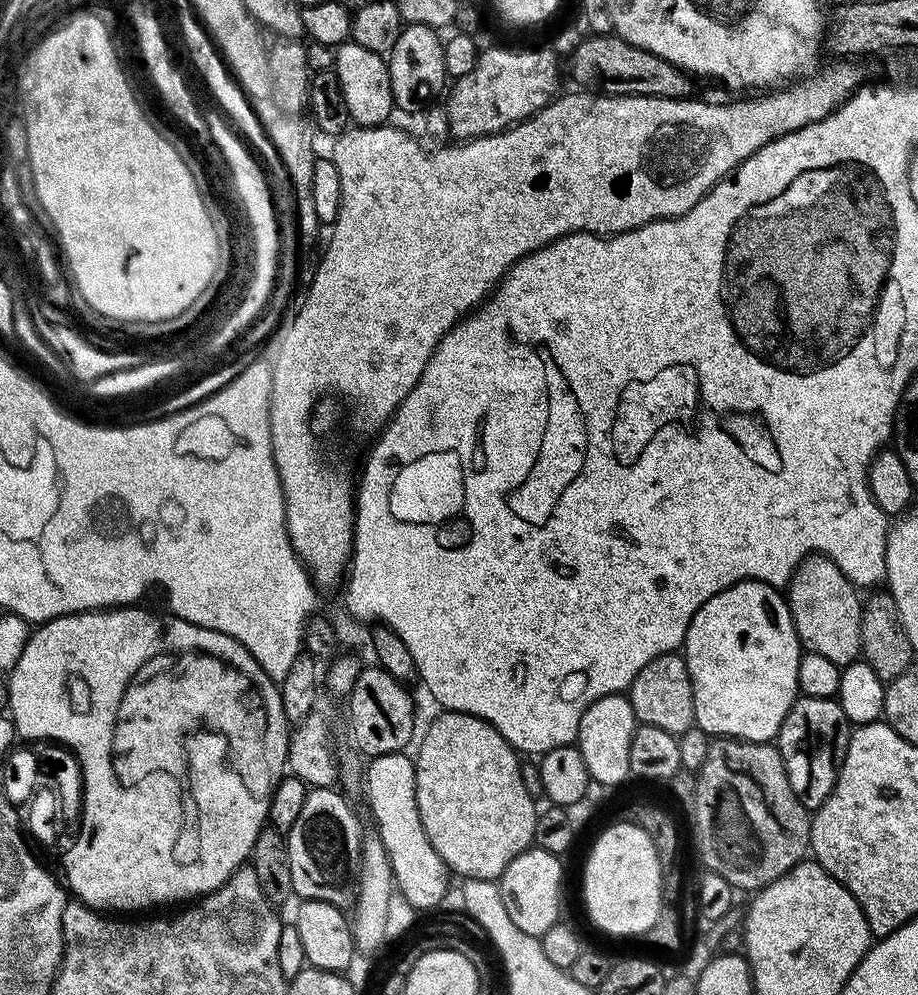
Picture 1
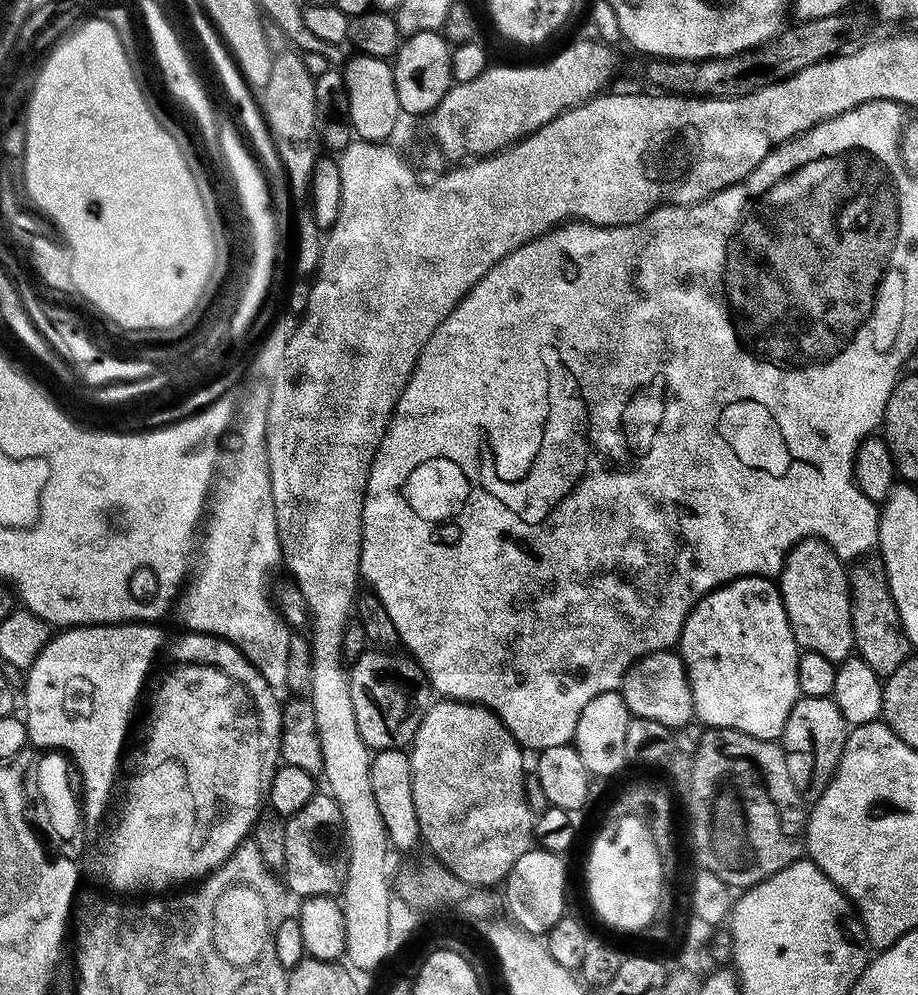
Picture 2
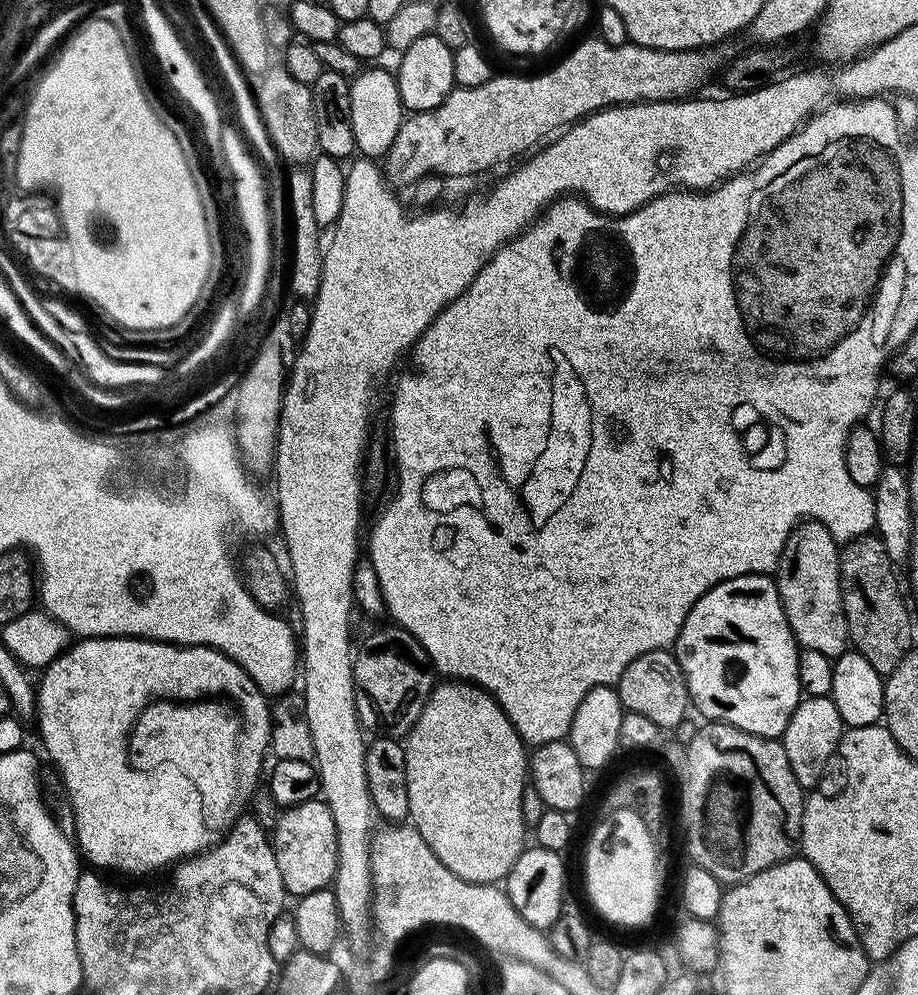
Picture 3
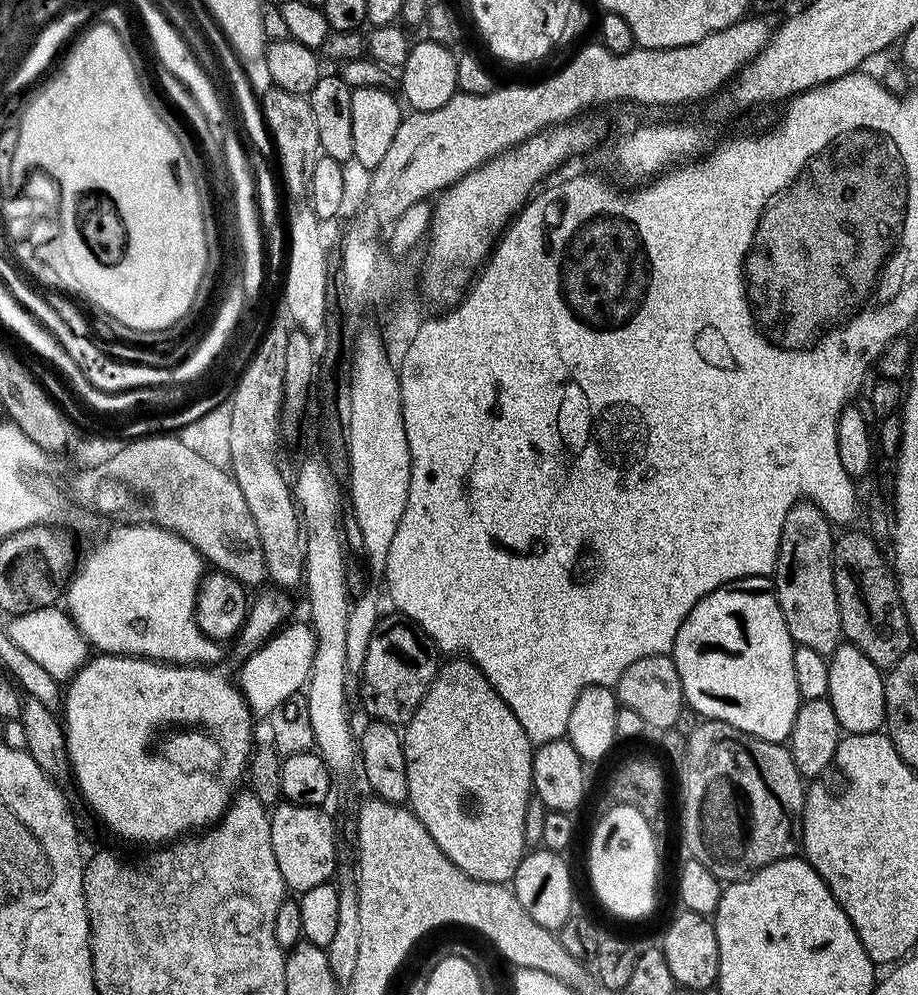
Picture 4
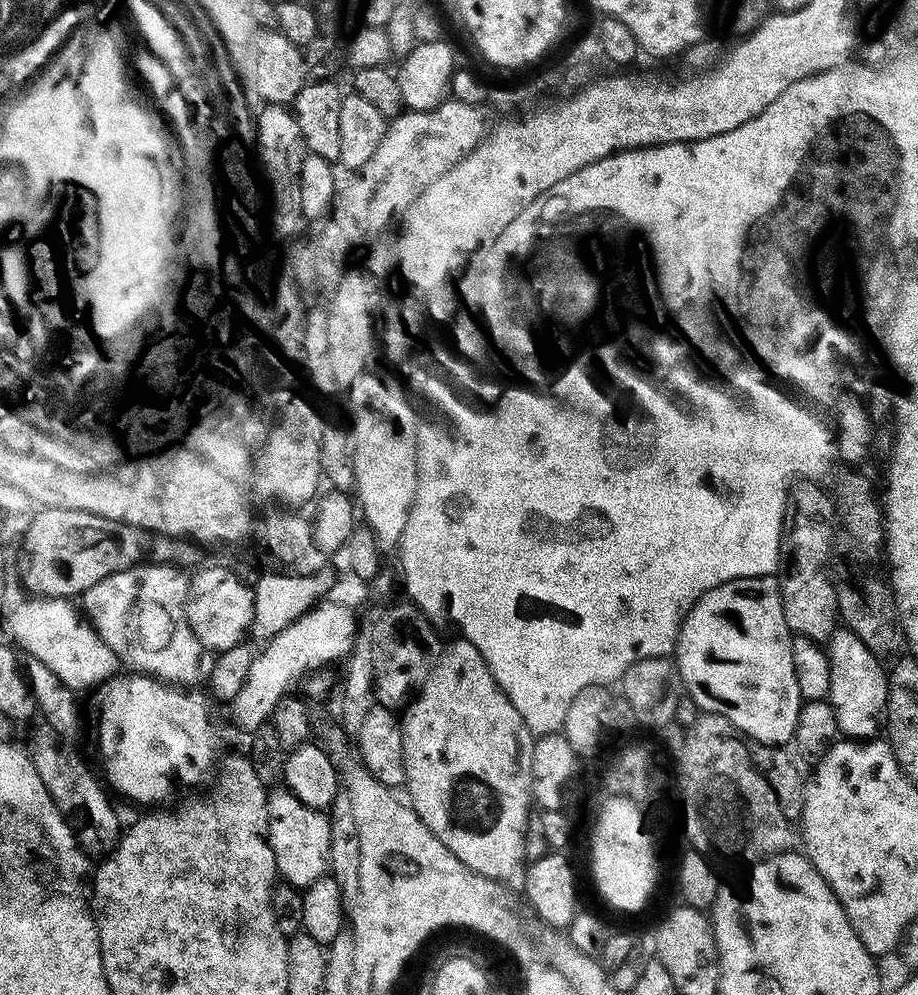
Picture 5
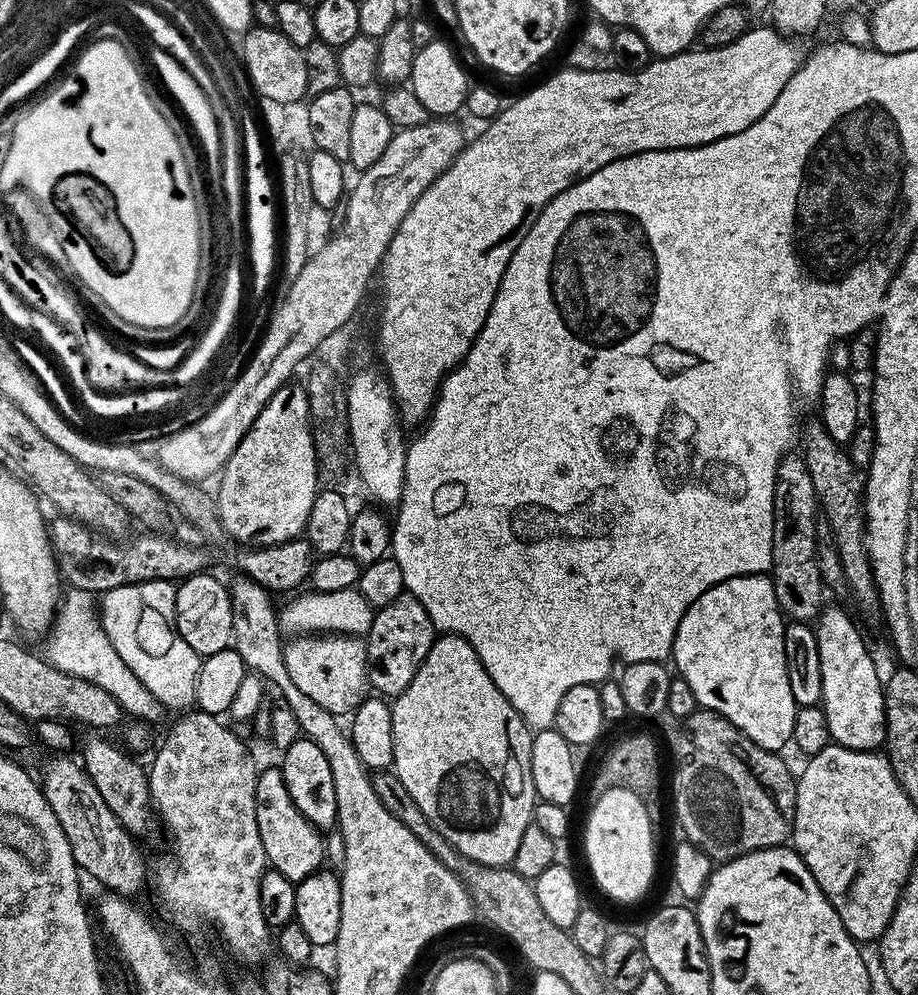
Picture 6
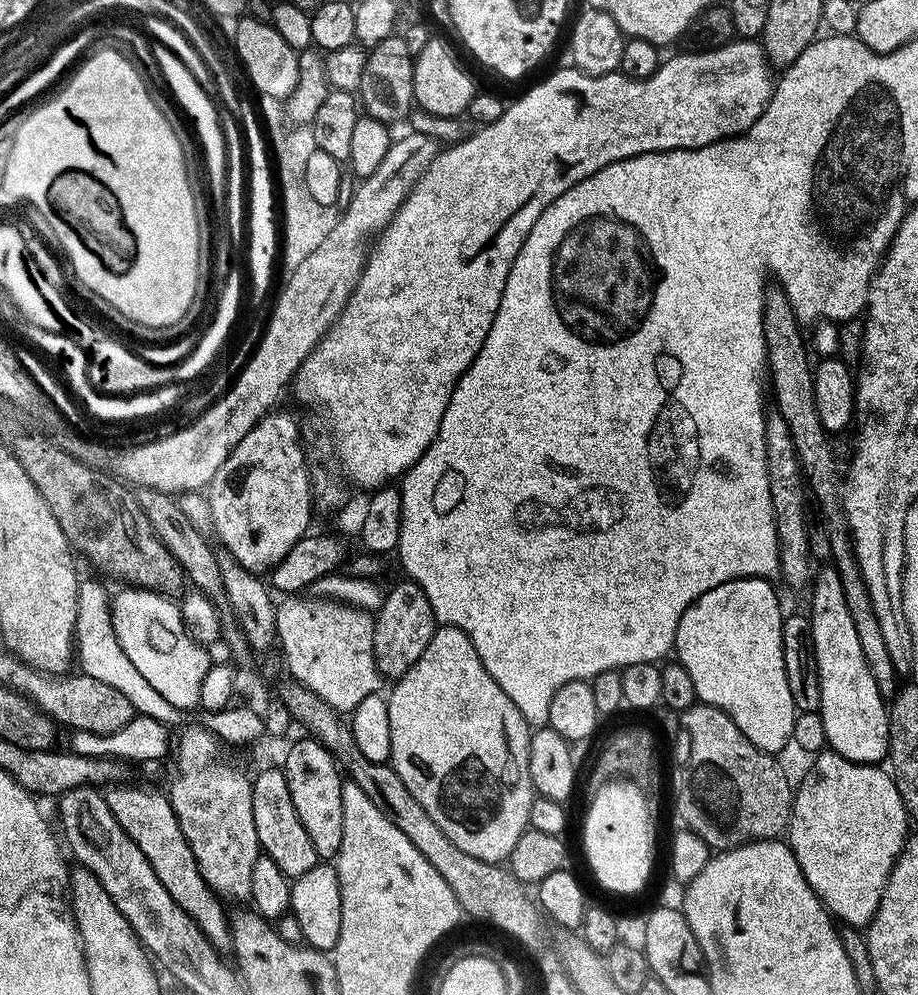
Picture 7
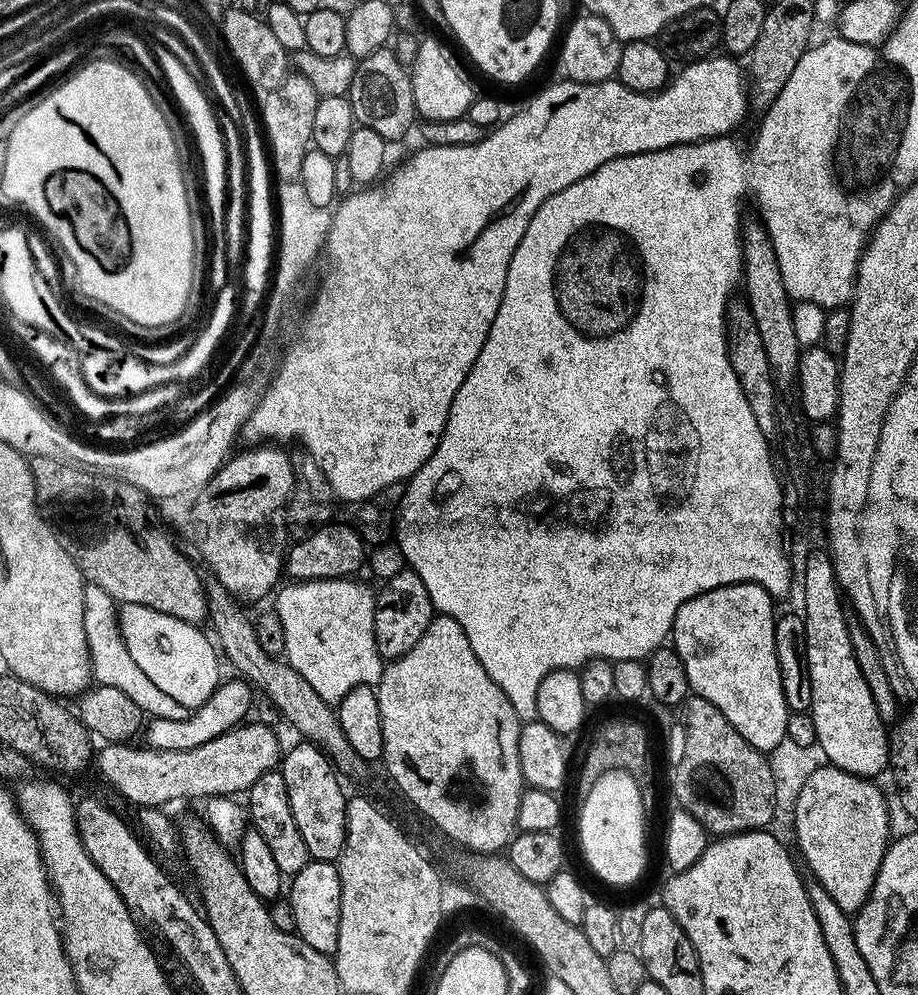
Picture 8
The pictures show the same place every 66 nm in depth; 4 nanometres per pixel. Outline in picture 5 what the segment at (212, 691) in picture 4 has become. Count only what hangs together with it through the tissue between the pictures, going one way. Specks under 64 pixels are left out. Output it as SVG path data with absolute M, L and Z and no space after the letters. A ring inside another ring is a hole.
M117 674L111 679L104 680L99 685L98 691L100 693L96 696L96 704L100 707L100 717L96 720L96 744L100 747L100 764L104 767L103 779L106 781L107 787L111 789L113 793L121 792L121 794L134 801L142 804L152 804L154 802L162 801L170 790L170 777L174 776L178 778L184 784L198 784L211 770L212 766L215 767L216 750L218 748L217 740L210 736L210 730L212 728L212 716L208 713L209 697L203 692L188 692L192 690L185 690L180 686L173 686L164 683L163 680L157 680L155 676L145 676L143 674Z

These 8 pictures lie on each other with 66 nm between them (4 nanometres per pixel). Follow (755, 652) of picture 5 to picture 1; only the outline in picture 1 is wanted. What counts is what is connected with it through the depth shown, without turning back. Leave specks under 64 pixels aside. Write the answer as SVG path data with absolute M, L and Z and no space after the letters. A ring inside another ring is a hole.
M740 580L714 594L694 614L686 630L682 655L692 683L695 725L712 738L749 740L766 744L775 741L786 714L798 699L798 662L802 655L787 599L760 580Z

